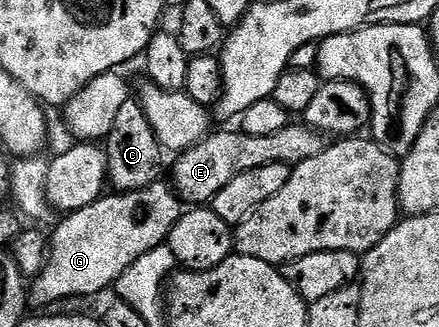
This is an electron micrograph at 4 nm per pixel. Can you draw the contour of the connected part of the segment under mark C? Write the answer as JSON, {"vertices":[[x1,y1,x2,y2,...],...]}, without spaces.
{"vertices":[[130,97,123,103,114,120,114,129,110,129,103,148,108,154,108,183,113,192,137,191,146,189,146,185,161,182,160,170,164,167,166,152,154,129,150,129,150,120,146,117,146,109,142,109,139,98]]}

